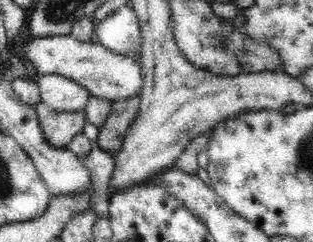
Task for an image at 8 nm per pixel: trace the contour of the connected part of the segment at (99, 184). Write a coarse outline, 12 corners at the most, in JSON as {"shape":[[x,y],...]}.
{"shape":[[93,147],[83,156],[97,219],[109,215],[115,156]]}

